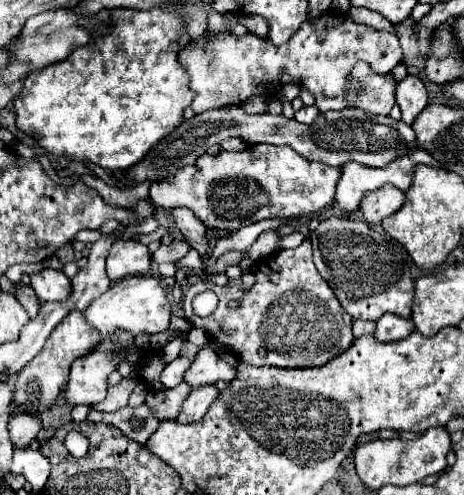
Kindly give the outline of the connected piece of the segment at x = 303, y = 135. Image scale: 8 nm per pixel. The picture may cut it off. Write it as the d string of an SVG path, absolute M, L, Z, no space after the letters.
M234 105L230 109L212 109L202 115L194 115L176 127L168 137L164 137L158 145L154 145L152 153L148 153L134 169L128 169L124 175L134 179L136 183L144 179L160 181L170 173L176 173L184 165L194 165L196 157L206 153L206 147L222 143L228 137L240 137L246 143L272 143L272 145L290 145L294 151L302 153L310 161L326 161L328 165L346 165L356 161L368 167L386 167L394 159L408 155L418 147L416 133L412 125L404 121L396 121L392 117L368 115L360 109L342 109L322 113L312 125L302 125L296 119L286 119L284 115L246 115L242 107Z

